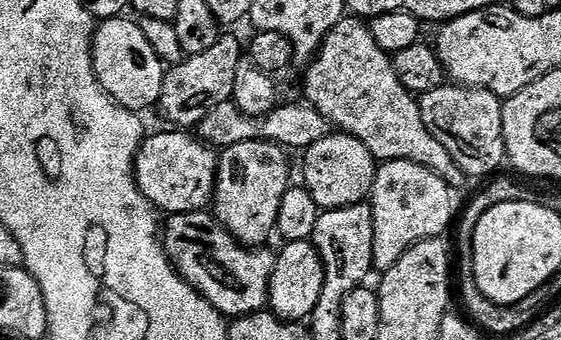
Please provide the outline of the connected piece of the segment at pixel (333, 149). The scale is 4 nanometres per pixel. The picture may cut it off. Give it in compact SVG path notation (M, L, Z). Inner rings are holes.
M344 131L330 132L310 149L304 150L305 181L311 199L324 211L362 204L372 194L379 163L363 143Z

